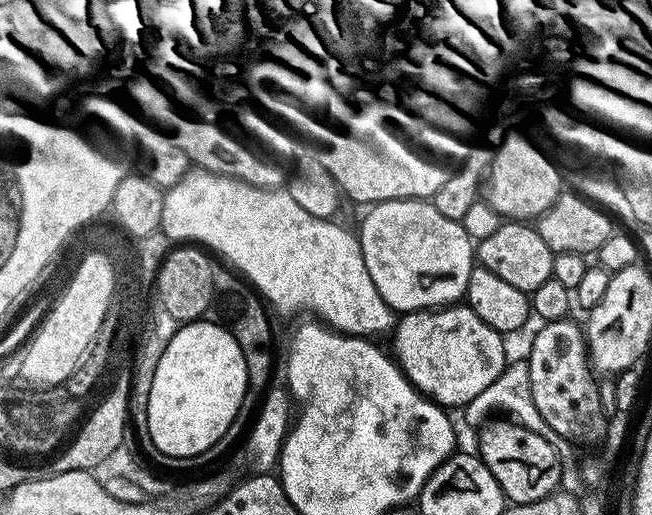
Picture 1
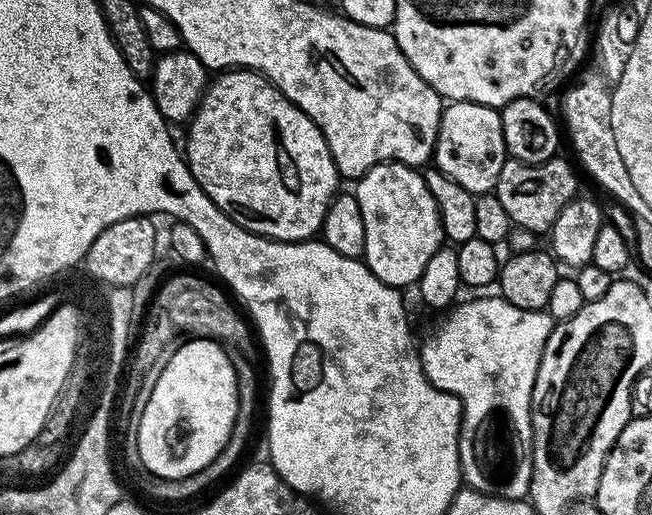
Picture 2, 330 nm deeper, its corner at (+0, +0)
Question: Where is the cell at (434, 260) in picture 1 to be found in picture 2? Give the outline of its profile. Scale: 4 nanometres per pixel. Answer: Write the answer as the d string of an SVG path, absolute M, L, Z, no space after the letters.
M376 164L367 174L355 181L354 195L358 198L358 206L362 206L362 226L366 226L366 242L364 243L364 255L362 259L367 264L368 269L384 284L388 284L397 290L404 290L407 284L415 285L420 279L422 270L426 270L426 262L430 262L430 257L445 243L444 231L440 225L440 215L436 209L434 198L430 198L430 190L426 190L426 182L423 175L417 169L410 168L406 164Z

